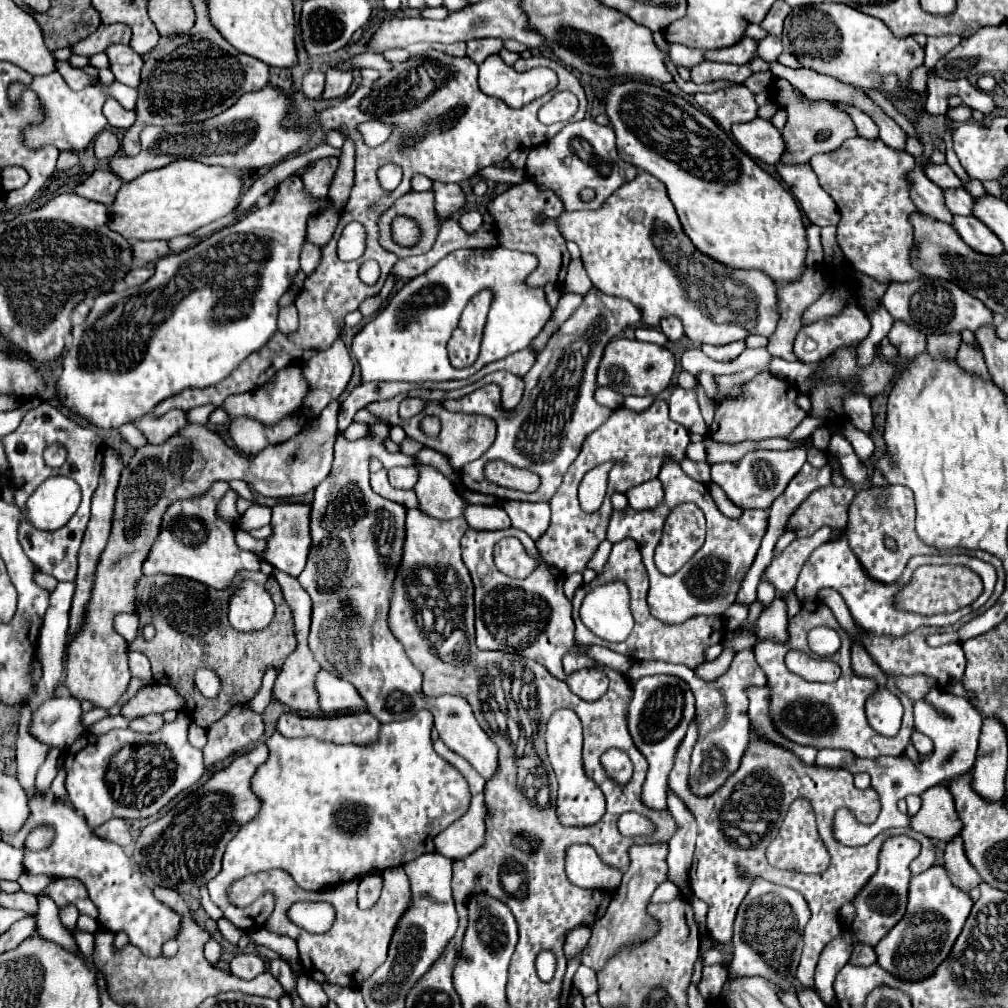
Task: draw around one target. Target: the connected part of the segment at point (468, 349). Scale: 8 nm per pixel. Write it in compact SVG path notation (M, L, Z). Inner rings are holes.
M491 290L477 292L461 314L459 324L448 342L448 357L453 366L471 366L479 354L479 342L487 320L489 306L493 300Z

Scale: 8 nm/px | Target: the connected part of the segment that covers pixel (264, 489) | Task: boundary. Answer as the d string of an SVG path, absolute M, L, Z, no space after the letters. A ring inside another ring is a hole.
M331 400L323 410L321 416L311 424L311 430L297 434L295 438L277 444L277 446L267 446L263 448L257 456L251 460L241 456L239 452L233 452L219 434L211 432L203 424L185 424L177 434L167 438L163 444L145 444L133 452L133 456L127 460L121 480L117 486L115 494L115 512L113 512L113 526L111 526L111 536L109 544L101 552L101 558L97 562L95 570L95 580L93 580L93 590L91 590L91 600L87 604L87 612L83 618L81 628L75 632L71 644L67 646L67 664L65 664L65 686L71 696L77 700L89 700L95 704L95 708L105 708L109 710L119 702L119 698L127 692L131 672L127 666L127 640L119 636L113 630L113 616L117 612L135 612L135 584L139 580L141 564L143 558L147 558L147 550L151 548L151 542L155 542L159 534L159 522L167 506L175 500L189 498L195 494L203 494L207 486L215 480L243 480L247 482L257 494L267 496L267 498L297 498L303 496L311 490L315 490L331 472L333 464L333 442L335 442L335 432L337 432L337 412L339 412L339 400Z

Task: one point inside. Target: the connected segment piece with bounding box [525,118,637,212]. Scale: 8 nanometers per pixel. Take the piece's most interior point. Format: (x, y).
(583, 155)

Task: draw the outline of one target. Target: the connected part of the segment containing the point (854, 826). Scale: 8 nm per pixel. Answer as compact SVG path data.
M933 688L927 692L925 698L917 700L913 706L914 712L914 728L915 730L931 737L934 743L933 754L925 756L923 760L919 760L917 764L913 764L913 760L909 760L909 756L901 754L901 756L879 756L879 758L857 758L853 752L849 750L831 750L831 748L823 748L817 754L817 764L821 766L829 766L829 768L847 768L851 774L857 772L867 772L871 776L871 786L879 792L881 796L881 811L877 822L865 826L859 824L847 810L839 810L837 818L835 818L835 838L845 844L845 846L861 846L867 844L869 840L873 840L877 834L889 830L889 828L911 828L911 816L901 814L897 810L897 800L909 796L909 794L921 794L925 788L931 788L937 782L943 780L951 780L959 774L965 774L967 770L971 770L973 762L975 762L975 752L977 752L977 740L979 740L979 732L981 732L981 722L983 718L979 718L979 712L969 704L969 700L953 696L949 692L943 692L939 688Z

